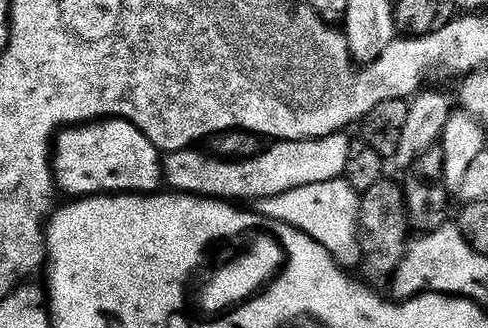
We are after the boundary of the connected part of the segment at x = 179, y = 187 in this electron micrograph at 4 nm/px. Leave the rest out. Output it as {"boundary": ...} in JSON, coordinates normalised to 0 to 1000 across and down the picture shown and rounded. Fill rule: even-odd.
{"boundary":[[[701,402],[662,424],[561,430],[549,463],[533,460],[500,482],[432,476],[408,451],[348,463],[336,479],[336,558],[352,582],[385,595],[459,616],[529,616],[613,567],[701,546],[709,534],[721,445],[721,430],[709,415]]]}

